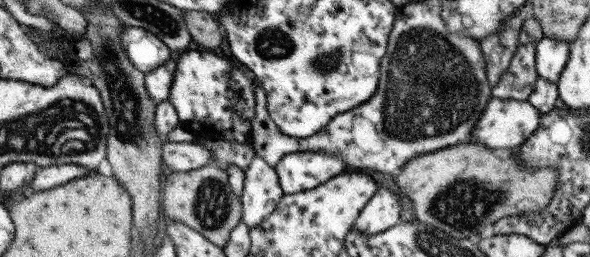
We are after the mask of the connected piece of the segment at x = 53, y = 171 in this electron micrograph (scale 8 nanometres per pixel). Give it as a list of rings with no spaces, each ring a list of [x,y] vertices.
[[[63,164],[39,168],[33,181],[30,183],[30,187],[24,189],[24,193],[27,190],[37,193],[37,191],[51,189],[94,172],[97,172],[97,169],[90,170],[88,167],[79,166],[78,164]]]

